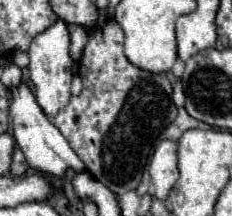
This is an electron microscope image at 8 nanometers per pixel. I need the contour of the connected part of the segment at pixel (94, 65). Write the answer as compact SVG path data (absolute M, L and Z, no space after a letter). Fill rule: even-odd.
M116 21L98 27L80 59L84 89L52 119L86 169L116 195L140 185L144 165L152 155L160 133L176 119L172 85L164 73L148 73L134 67L124 55L124 33Z

